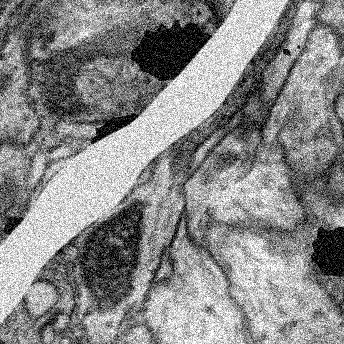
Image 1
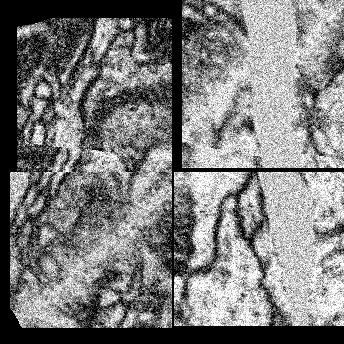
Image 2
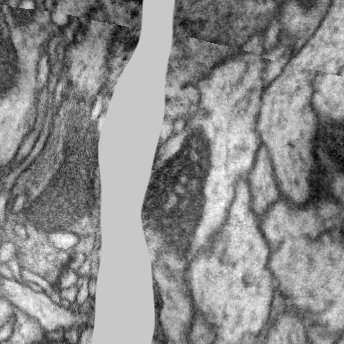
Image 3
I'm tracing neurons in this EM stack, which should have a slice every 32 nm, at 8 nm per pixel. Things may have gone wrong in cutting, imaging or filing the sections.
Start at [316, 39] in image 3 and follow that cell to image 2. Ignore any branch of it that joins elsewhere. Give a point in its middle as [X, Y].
[340, 134]

